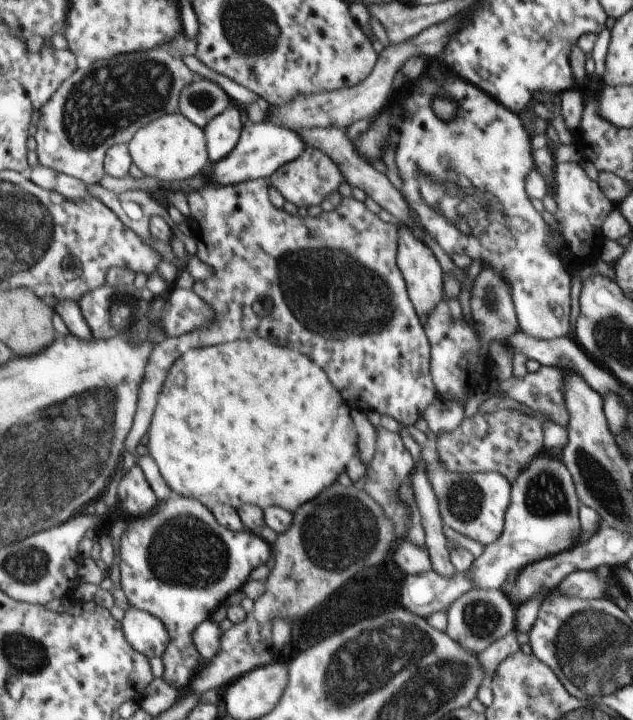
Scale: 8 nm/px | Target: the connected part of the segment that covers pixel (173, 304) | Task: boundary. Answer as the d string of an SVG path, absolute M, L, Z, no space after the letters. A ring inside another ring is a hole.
M172 288L168 312L162 318L167 338L177 338L207 326L215 320L215 312L193 290Z

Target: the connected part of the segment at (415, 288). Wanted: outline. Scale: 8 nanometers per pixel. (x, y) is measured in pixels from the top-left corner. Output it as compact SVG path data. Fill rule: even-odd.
M404 226L401 229L398 265L408 286L413 308L418 316L428 317L442 300L442 270L432 250Z

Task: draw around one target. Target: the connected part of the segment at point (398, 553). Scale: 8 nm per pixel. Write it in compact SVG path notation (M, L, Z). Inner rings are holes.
M409 540L402 541L396 548L392 558L395 568L399 568L408 575L418 575L433 570L427 550L412 544Z

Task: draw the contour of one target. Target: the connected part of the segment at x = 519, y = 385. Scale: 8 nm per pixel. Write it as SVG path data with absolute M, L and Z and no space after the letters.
M541 365L522 380L512 376L499 383L499 390L506 397L540 412L547 420L567 427L569 415L563 400L563 372L557 367Z

